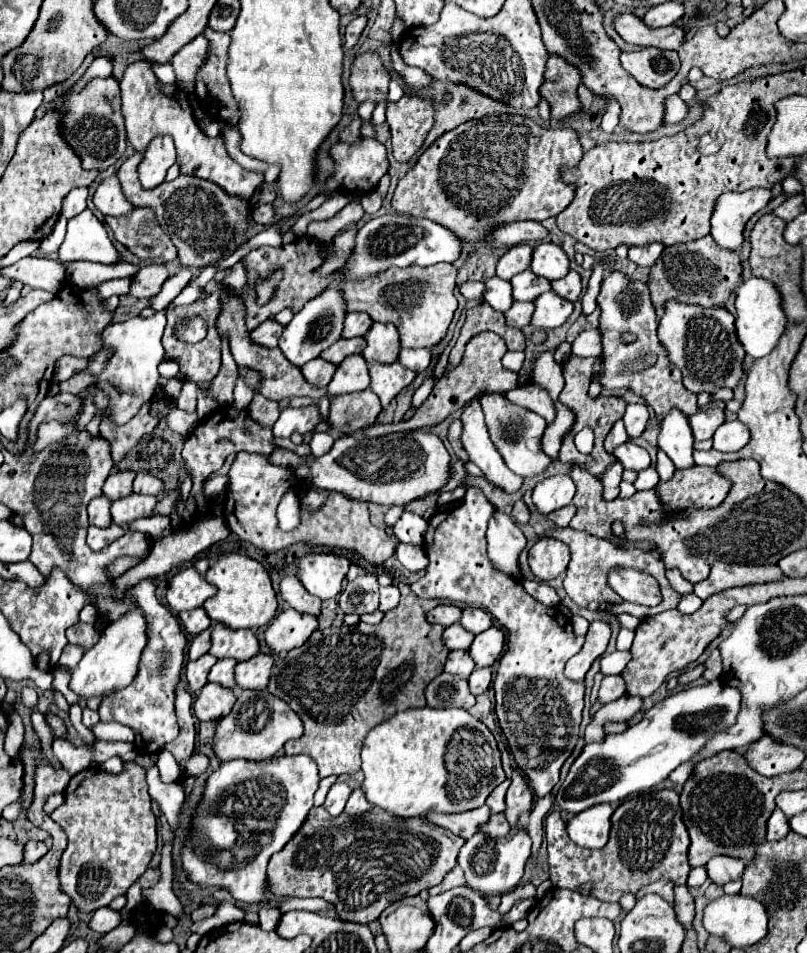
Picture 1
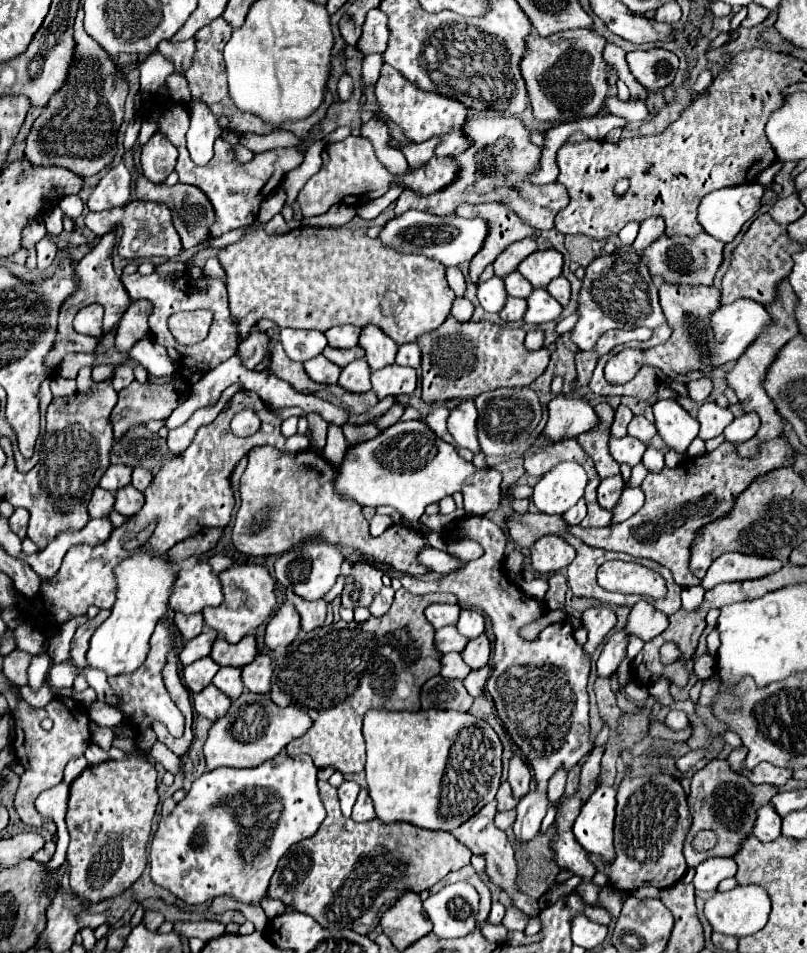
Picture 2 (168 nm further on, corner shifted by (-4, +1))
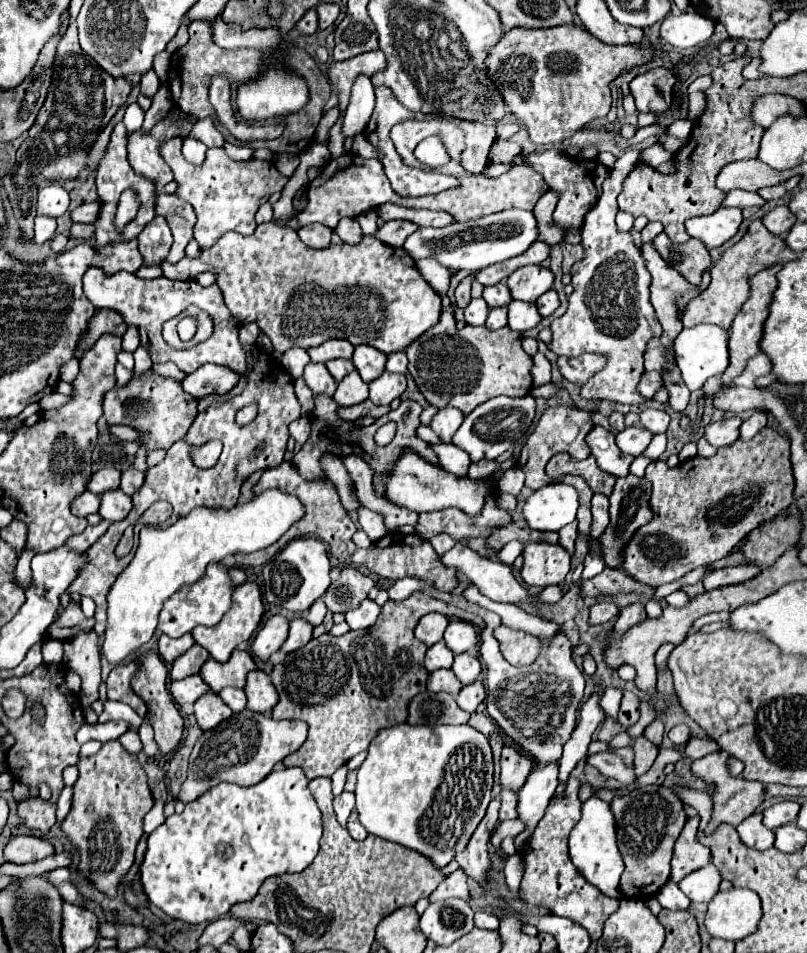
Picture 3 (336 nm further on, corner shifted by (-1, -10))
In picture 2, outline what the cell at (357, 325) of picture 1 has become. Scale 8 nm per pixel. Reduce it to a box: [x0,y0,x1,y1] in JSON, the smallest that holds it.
[325,325,359,349]

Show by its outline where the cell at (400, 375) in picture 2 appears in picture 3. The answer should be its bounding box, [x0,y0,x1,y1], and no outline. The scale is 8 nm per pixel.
[370,372,406,404]

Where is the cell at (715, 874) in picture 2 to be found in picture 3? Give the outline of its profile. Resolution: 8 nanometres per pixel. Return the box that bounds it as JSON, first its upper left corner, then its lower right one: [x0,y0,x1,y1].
[678,864,722,902]

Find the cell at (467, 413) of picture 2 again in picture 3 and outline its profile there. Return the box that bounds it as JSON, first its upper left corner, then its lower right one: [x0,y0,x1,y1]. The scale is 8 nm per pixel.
[430,408,464,444]

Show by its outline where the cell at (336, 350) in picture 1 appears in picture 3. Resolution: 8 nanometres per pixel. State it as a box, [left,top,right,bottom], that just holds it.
[326,360,356,382]

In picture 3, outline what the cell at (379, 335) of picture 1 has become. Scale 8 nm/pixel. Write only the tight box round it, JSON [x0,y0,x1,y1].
[352,344,386,382]

